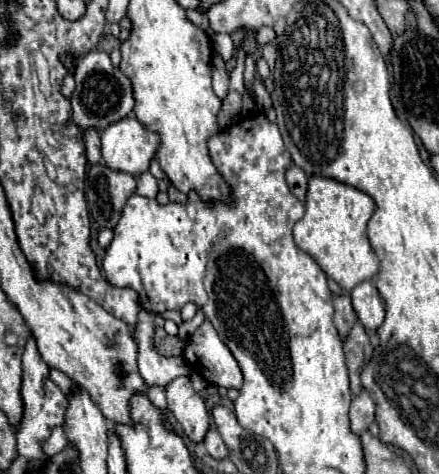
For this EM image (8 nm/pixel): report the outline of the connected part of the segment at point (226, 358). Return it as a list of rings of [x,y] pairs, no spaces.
[[[205,319],[203,325],[189,337],[185,345],[185,355],[189,367],[203,375],[207,381],[215,385],[223,385],[225,389],[241,389],[243,373],[229,351],[229,347],[219,339],[213,325]]]

